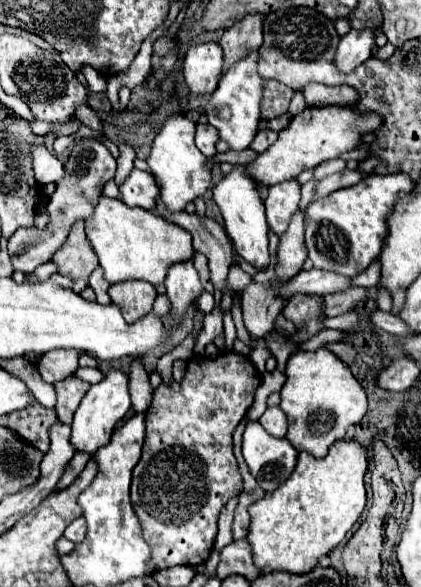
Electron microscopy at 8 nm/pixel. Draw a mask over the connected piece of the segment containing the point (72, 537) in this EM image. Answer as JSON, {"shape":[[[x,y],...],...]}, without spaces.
{"shape":[[[82,516],[76,518],[76,520],[72,520],[72,522],[68,524],[66,532],[64,532],[64,536],[66,536],[70,542],[74,542],[74,544],[82,542],[82,540],[84,540],[84,534],[86,534],[86,520],[84,520]]]}

